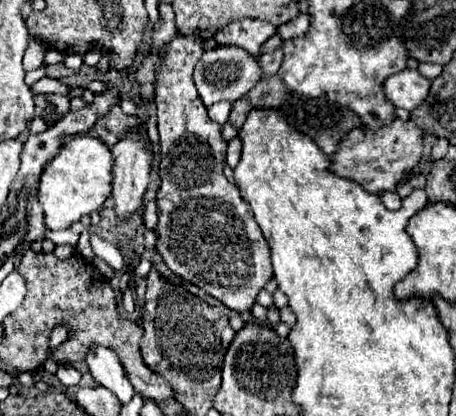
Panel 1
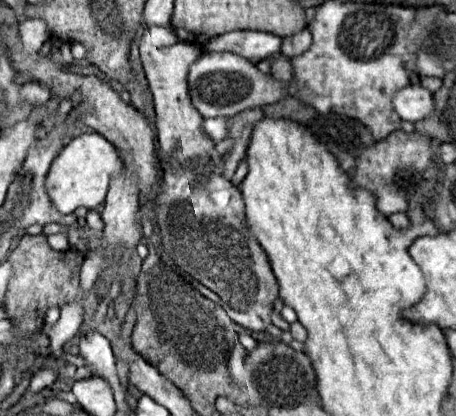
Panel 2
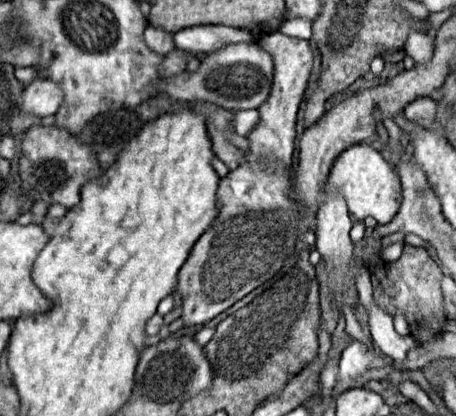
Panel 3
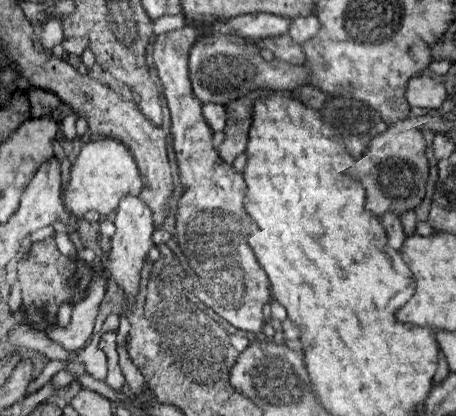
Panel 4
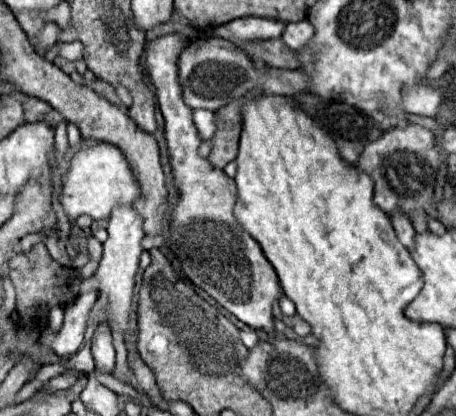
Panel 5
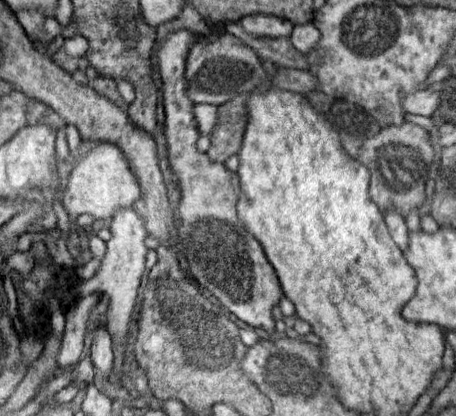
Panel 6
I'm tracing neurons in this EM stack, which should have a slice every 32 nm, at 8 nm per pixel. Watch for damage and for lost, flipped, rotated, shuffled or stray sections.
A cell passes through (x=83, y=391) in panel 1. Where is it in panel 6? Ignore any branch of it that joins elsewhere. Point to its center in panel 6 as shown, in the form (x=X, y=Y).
(x=93, y=404)

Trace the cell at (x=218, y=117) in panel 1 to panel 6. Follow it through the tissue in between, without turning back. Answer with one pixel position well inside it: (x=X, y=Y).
(x=204, y=115)

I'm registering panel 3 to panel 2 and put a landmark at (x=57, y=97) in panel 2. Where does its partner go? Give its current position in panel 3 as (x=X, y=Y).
(x=395, y=111)

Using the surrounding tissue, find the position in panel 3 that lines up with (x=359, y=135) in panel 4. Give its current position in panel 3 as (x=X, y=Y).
(x=101, y=147)

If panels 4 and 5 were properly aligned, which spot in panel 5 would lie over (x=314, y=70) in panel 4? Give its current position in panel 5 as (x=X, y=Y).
(x=306, y=76)

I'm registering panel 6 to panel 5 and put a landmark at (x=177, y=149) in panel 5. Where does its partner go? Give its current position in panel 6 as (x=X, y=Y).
(x=174, y=144)

